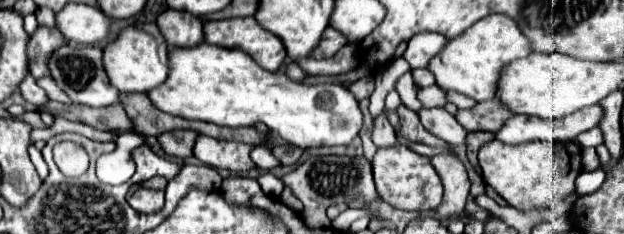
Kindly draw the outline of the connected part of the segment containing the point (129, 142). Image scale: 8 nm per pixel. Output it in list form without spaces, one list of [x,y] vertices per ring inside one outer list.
[[[130,130],[130,132],[120,132],[118,138],[116,138],[116,146],[120,148],[120,152],[126,152],[128,158],[130,158],[130,152],[132,152],[134,148],[142,146],[144,142],[146,142],[146,138],[144,138],[142,134],[134,132],[134,130]]]

